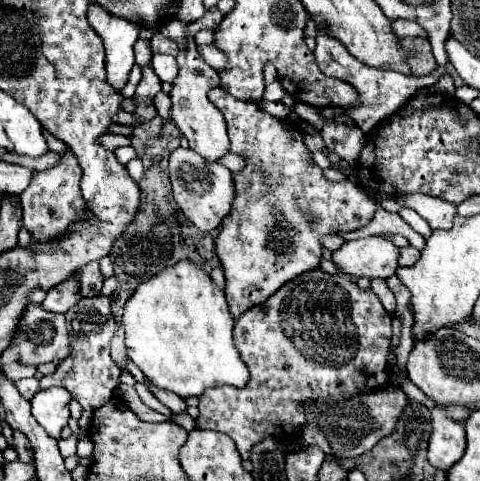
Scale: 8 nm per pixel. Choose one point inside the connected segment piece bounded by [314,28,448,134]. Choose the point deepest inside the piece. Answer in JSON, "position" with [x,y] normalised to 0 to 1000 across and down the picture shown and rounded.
{"position":[792,191]}

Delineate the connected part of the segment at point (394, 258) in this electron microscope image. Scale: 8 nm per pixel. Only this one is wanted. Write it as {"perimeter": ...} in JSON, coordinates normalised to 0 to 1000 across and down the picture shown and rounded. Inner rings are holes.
{"perimeter":[[[792,491],[717,503],[692,524],[704,565],[729,578],[813,578],[829,557],[829,516]]]}

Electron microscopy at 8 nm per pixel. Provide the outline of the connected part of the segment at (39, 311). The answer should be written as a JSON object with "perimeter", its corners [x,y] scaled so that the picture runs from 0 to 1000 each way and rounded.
{"perimeter":[[[58,632],[54,636],[54,644],[50,644],[50,653],[46,653],[21,711],[25,711],[29,723],[38,723],[38,753],[42,757],[83,761],[83,757],[129,748],[129,744],[138,744],[146,736],[146,703],[142,703],[133,653],[96,649],[79,632]]]}

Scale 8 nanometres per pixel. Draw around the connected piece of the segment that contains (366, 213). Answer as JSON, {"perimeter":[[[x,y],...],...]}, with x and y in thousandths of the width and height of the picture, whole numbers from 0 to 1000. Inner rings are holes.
{"perimeter":[[[442,183],[433,204],[475,254],[475,283],[483,299],[479,316],[513,333],[513,349],[500,362],[488,362],[496,403],[488,416],[488,432],[467,453],[458,491],[450,499],[450,524],[471,574],[467,611],[479,636],[479,653],[492,669],[496,657],[504,657],[533,632],[546,632],[592,586],[663,557],[663,545],[671,536],[667,491],[729,482],[771,466],[783,445],[788,420],[763,407],[763,399],[750,387],[733,383],[725,370],[713,378],[683,378],[671,366],[671,349],[654,345],[654,337],[646,333],[646,312],[633,304],[629,279],[617,262],[583,254],[554,233],[542,233],[538,216],[483,204],[463,183]]]}

